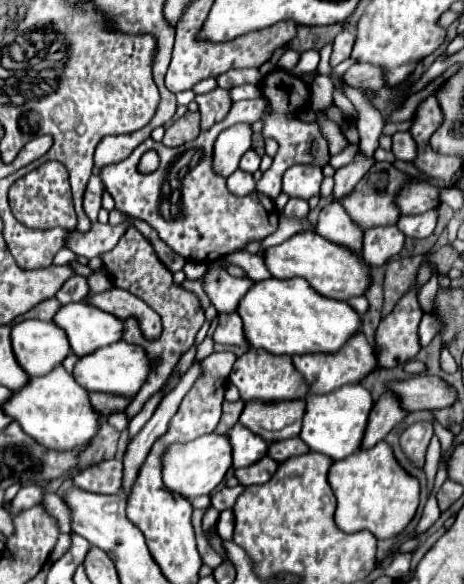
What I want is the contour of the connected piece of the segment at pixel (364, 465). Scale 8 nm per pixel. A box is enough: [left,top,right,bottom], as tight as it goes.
[328,441,420,539]

